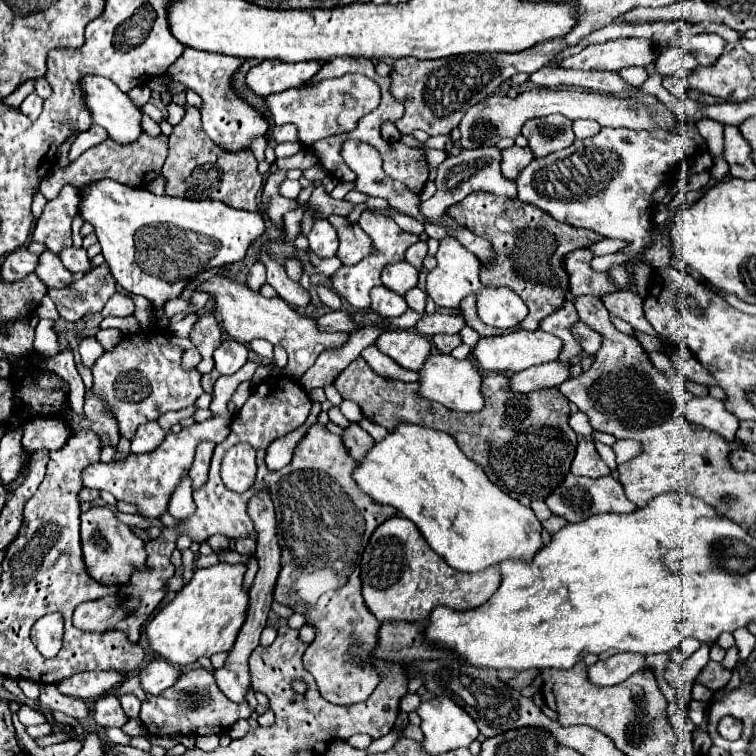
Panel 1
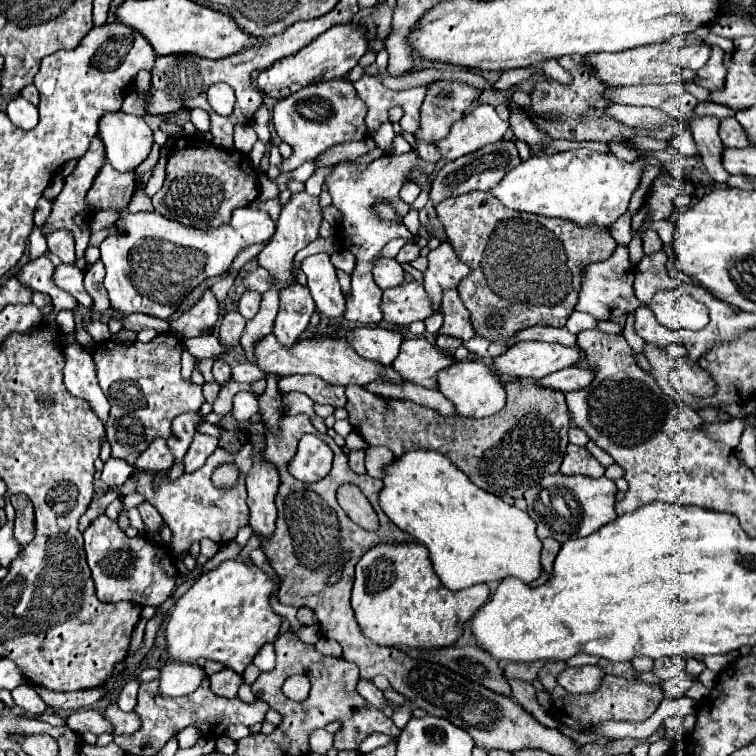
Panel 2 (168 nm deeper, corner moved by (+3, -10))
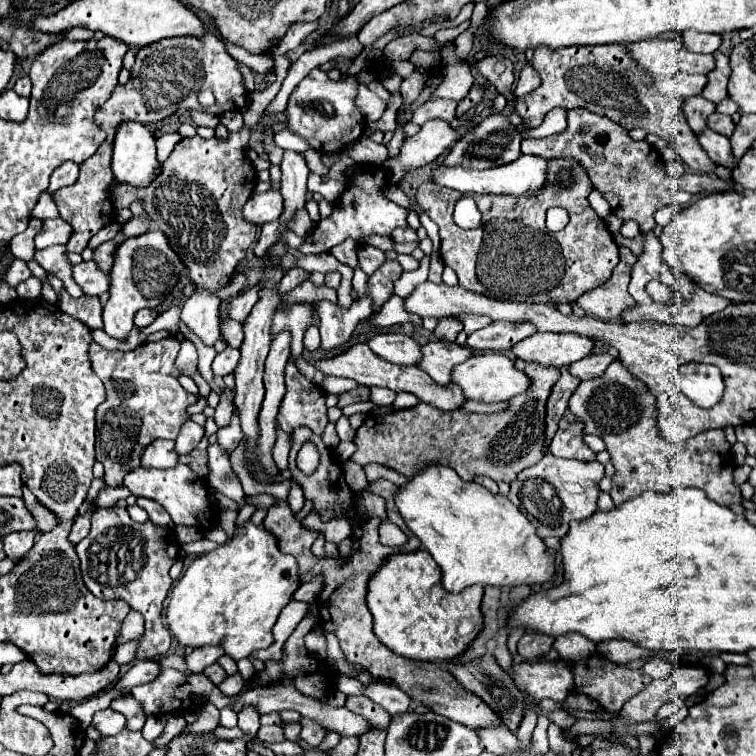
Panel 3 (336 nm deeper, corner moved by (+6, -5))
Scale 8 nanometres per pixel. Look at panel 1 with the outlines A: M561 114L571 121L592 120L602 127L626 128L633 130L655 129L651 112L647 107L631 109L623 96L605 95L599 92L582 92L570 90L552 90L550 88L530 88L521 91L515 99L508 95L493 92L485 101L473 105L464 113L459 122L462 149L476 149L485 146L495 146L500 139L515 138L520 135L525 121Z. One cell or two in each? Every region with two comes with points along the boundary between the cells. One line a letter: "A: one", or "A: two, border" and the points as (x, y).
A: one

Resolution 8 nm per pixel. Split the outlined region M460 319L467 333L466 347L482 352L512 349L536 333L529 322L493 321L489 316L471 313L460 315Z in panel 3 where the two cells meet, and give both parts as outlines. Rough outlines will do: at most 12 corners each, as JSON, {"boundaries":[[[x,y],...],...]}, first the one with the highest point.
{"boundaries":[[[460,315],[467,335],[494,322],[489,316]],[[494,321],[467,335],[466,347],[506,351],[535,333],[529,322]]]}

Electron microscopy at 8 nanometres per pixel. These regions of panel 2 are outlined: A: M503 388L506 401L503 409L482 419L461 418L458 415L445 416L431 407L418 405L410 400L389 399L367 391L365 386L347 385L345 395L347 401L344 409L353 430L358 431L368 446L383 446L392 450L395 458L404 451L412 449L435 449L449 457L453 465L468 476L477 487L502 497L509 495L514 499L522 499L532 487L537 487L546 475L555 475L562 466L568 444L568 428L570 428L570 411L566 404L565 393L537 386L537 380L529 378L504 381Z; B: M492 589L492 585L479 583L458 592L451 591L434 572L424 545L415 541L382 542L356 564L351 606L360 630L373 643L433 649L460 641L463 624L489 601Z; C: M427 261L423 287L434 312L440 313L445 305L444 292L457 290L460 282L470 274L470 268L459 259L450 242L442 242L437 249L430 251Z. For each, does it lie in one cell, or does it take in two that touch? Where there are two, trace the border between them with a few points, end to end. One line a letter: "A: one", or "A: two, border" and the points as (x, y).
A: one
B: one
C: one

